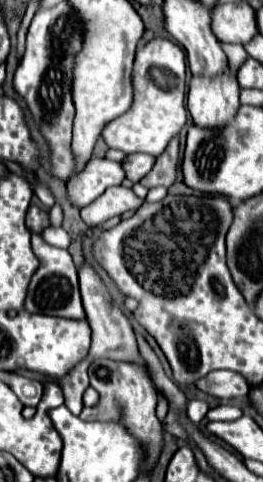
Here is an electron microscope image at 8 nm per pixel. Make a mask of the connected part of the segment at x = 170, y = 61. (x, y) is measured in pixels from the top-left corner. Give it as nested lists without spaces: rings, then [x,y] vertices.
[[[153,39],[145,43],[135,53],[133,65],[133,103],[131,109],[117,119],[109,121],[101,137],[111,149],[119,149],[123,153],[149,153],[159,155],[167,147],[167,143],[181,131],[187,121],[185,109],[185,53],[179,45],[167,39]]]

